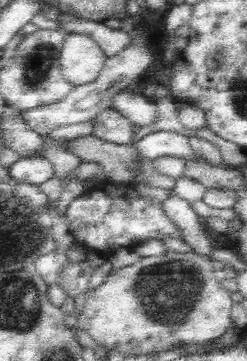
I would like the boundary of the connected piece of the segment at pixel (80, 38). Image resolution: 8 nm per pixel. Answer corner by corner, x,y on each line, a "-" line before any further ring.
64,35
60,53
63,77
73,86
93,83
106,62
105,52
87,35

